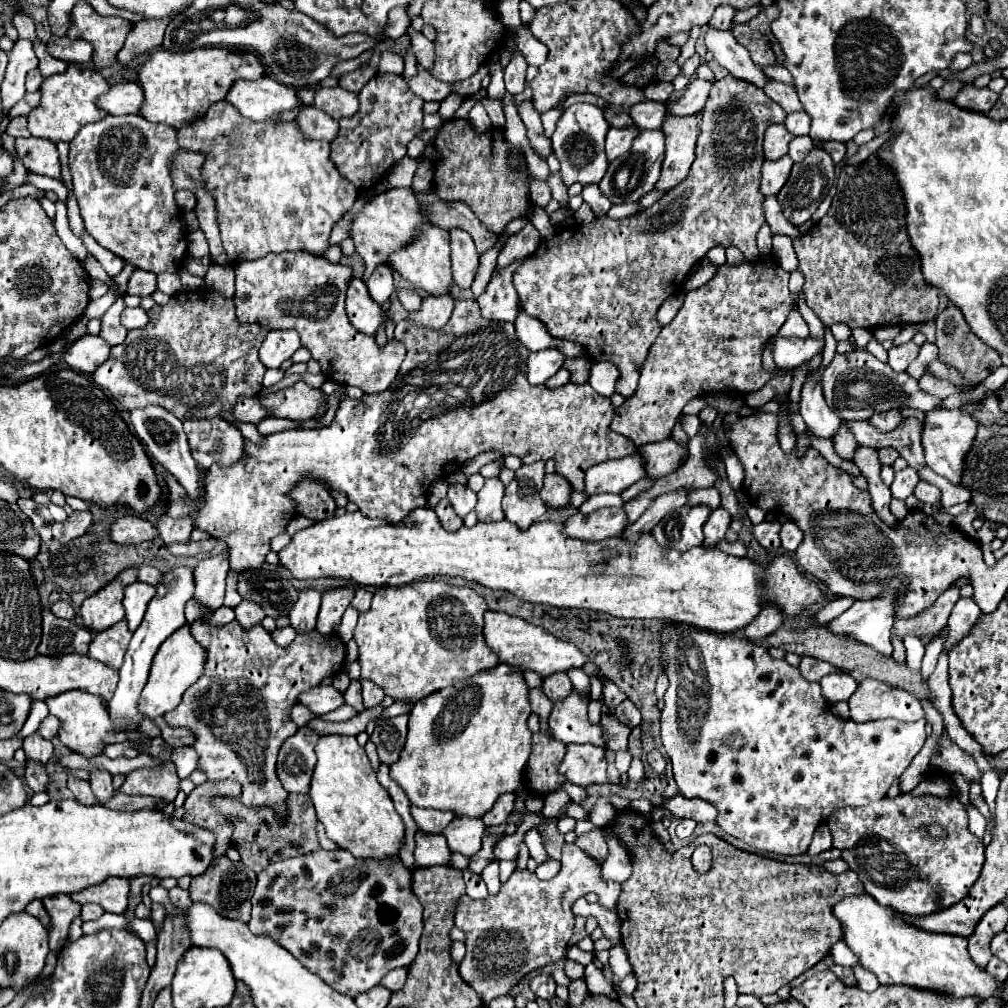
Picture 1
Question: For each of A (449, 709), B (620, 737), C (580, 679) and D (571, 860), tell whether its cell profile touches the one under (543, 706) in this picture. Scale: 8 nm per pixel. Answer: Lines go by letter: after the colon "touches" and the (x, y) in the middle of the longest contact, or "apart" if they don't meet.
A: touches (529, 701)
B: apart
C: apart
D: apart

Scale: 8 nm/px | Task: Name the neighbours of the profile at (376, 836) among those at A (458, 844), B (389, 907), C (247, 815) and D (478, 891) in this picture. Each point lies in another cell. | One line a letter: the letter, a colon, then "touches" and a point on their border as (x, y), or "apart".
A: apart
B: touches (365, 857)
C: touches (313, 807)
D: apart

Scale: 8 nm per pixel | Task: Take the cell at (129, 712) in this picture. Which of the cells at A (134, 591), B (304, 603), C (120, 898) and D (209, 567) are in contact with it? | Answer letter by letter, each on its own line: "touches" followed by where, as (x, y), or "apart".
A: touches (145, 611)
B: apart
C: apart
D: touches (193, 582)

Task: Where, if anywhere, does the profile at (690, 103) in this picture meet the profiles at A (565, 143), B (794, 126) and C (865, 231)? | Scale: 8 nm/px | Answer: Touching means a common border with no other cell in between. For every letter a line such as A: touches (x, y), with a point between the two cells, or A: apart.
A: apart
B: apart
C: apart

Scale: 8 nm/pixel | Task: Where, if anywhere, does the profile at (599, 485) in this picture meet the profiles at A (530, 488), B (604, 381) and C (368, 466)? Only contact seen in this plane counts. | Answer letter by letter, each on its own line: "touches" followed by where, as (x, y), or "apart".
A: apart
B: apart
C: touches (599, 463)

